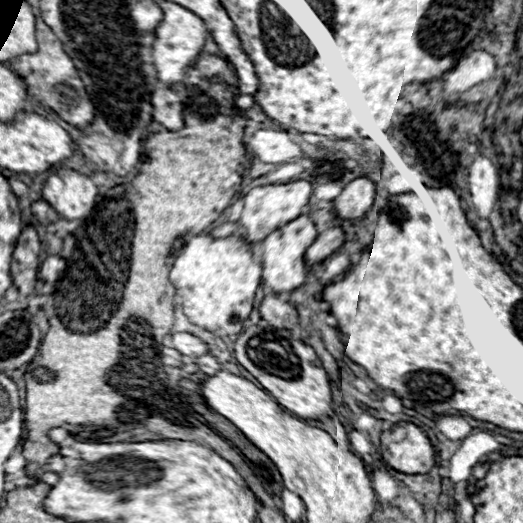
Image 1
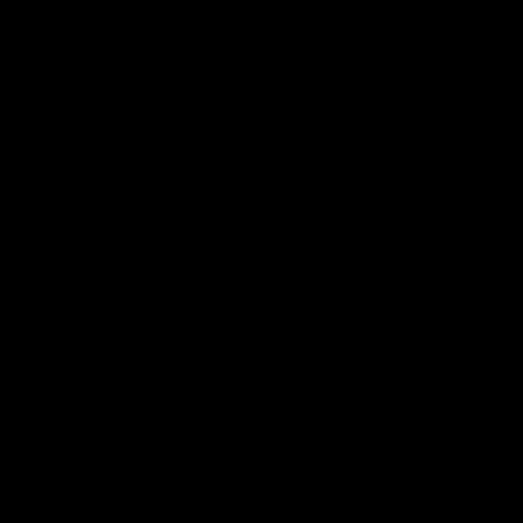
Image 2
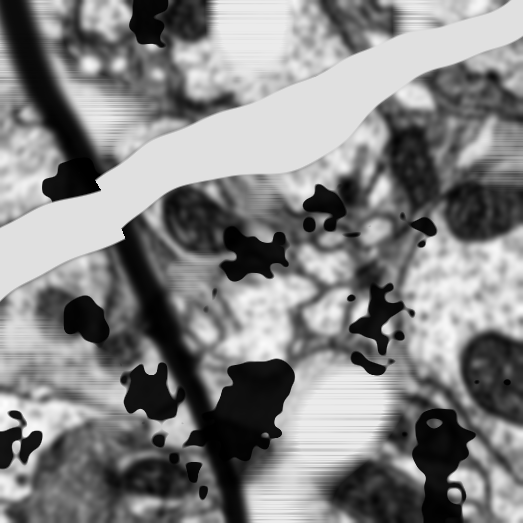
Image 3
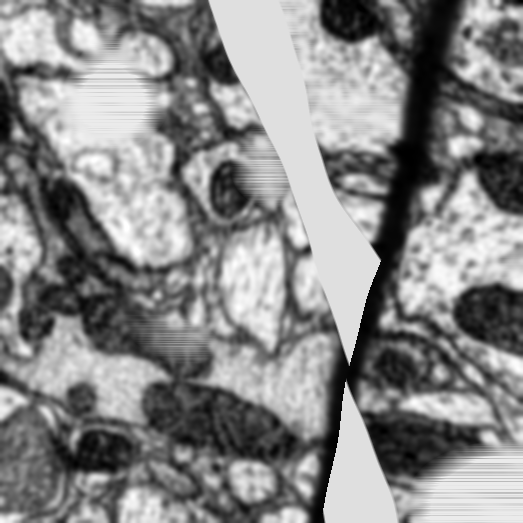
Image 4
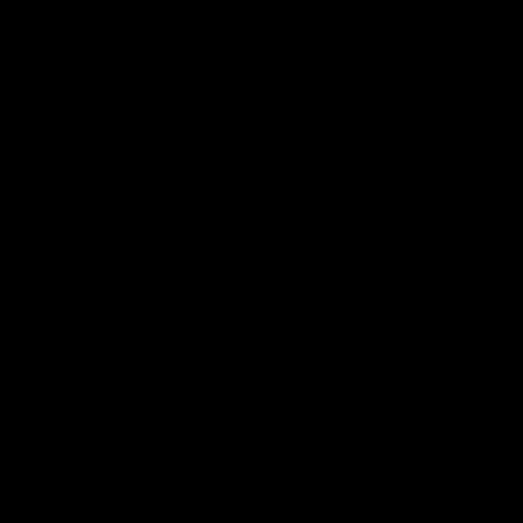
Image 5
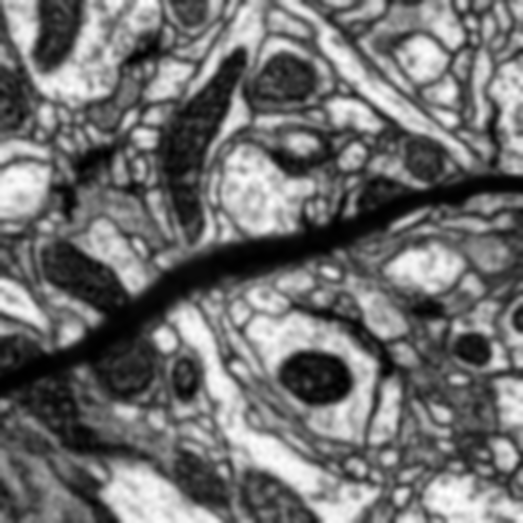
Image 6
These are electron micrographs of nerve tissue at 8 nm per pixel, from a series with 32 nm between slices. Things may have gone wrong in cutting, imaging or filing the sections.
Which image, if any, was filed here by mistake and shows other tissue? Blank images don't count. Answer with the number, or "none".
6

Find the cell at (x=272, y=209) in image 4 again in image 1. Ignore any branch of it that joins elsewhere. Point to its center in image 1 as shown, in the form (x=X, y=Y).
(x=277, y=315)

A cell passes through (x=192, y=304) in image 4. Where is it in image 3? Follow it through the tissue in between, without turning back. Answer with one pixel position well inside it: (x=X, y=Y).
(x=201, y=325)

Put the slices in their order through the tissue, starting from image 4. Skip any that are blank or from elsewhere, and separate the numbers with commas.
4, 3, 1

